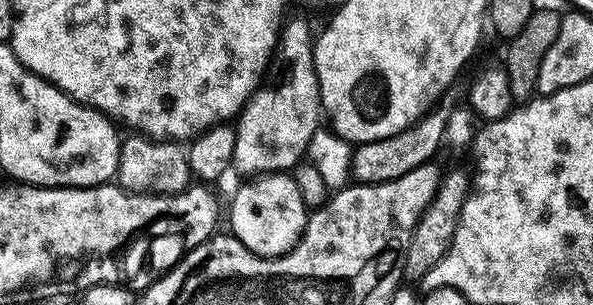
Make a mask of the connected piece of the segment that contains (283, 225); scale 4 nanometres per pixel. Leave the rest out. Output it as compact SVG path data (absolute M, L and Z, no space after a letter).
M289 172L267 173L247 180L230 201L229 232L248 251L261 257L283 257L306 230L308 210Z

